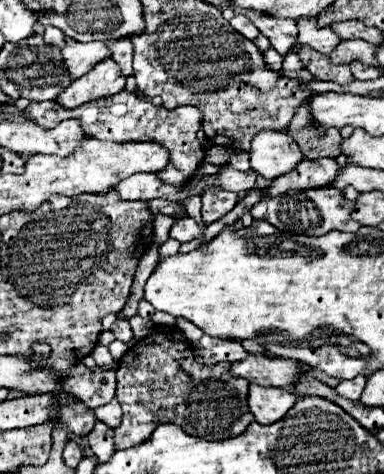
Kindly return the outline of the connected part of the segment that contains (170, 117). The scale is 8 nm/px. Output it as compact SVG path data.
M126 90L111 96L111 98L99 98L95 102L87 102L75 110L63 110L57 102L31 102L25 108L27 116L33 118L35 124L41 128L55 128L59 122L67 118L77 118L85 132L91 138L99 140L113 140L113 142L127 142L127 140L159 140L169 154L171 160L165 170L161 170L157 176L171 186L185 186L185 182L199 170L205 152L201 142L197 140L197 130L201 128L201 112L195 106L181 106L175 110L167 110L163 106L155 106L149 100L143 102L138 98L137 93L130 93Z

